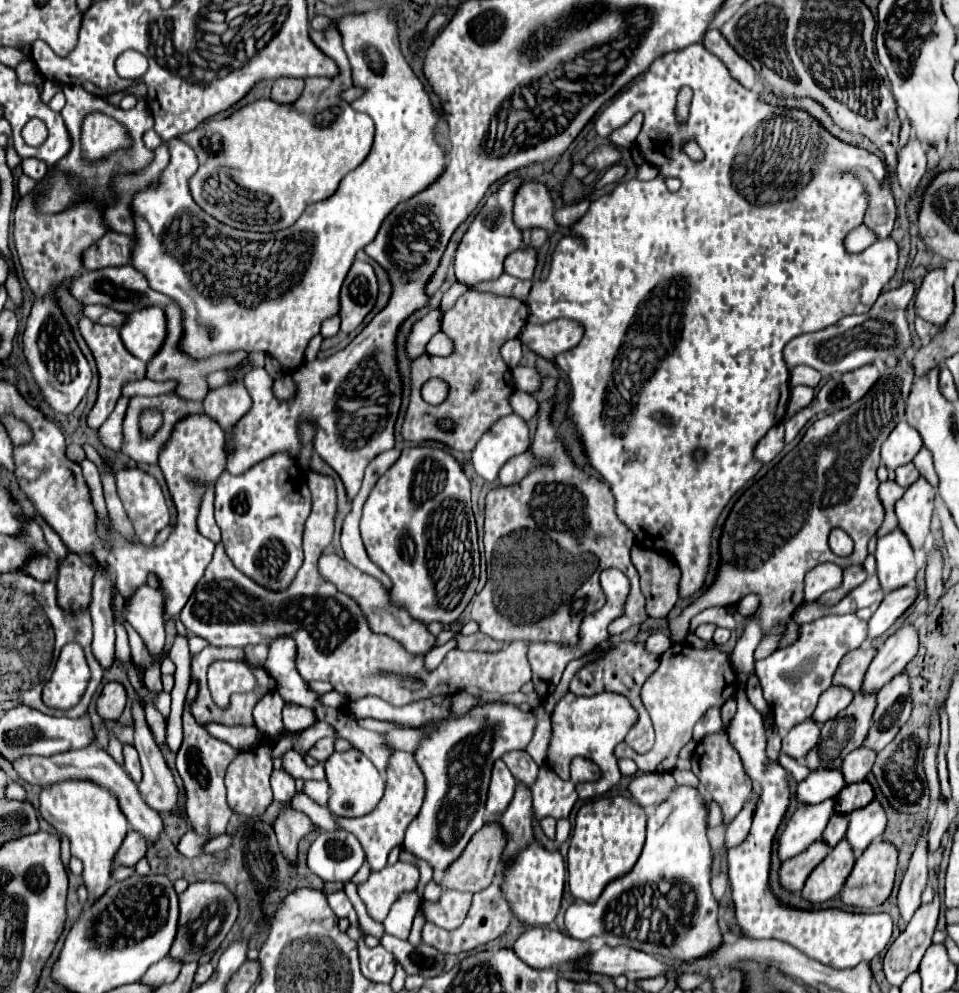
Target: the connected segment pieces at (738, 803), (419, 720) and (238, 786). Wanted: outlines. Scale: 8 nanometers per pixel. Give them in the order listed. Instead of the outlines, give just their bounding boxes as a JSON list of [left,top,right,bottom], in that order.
[[692,724,752,824],[346,694,536,876],[226,746,272,816]]

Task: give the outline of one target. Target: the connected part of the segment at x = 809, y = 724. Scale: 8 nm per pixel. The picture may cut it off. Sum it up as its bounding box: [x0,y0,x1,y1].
[782,720,820,762]

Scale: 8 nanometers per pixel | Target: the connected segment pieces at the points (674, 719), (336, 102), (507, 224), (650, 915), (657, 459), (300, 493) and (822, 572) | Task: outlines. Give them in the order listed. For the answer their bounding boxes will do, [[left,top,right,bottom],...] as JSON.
[[616,646,736,772],[178,70,374,228],[456,176,524,286],[564,786,724,964],[530,42,898,598],[214,454,310,592],[804,564,842,602]]

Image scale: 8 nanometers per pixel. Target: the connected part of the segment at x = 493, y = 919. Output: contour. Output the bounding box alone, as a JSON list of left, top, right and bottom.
[422,880,512,954]

